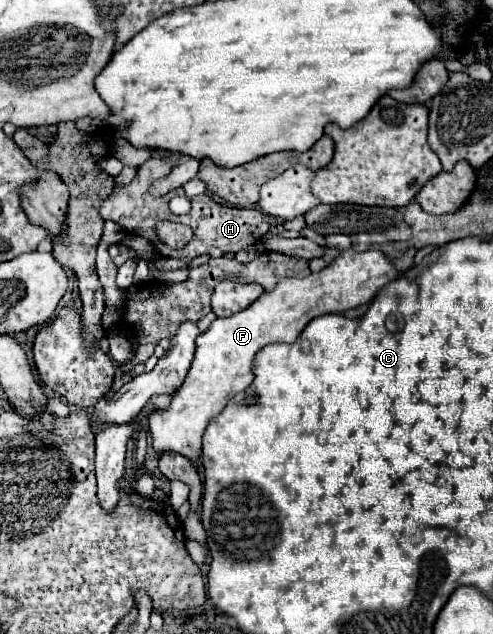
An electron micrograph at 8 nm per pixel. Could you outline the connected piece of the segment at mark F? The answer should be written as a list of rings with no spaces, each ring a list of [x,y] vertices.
[[[343,250],[323,270],[305,278],[281,278],[271,292],[253,302],[237,316],[217,318],[211,328],[197,338],[197,350],[183,386],[175,392],[167,410],[149,416],[149,430],[157,454],[167,450],[195,462],[201,454],[201,436],[207,424],[223,412],[227,402],[253,382],[255,354],[273,342],[295,342],[309,320],[323,314],[341,314],[349,308],[369,304],[377,292],[397,278],[397,268],[381,250]]]

